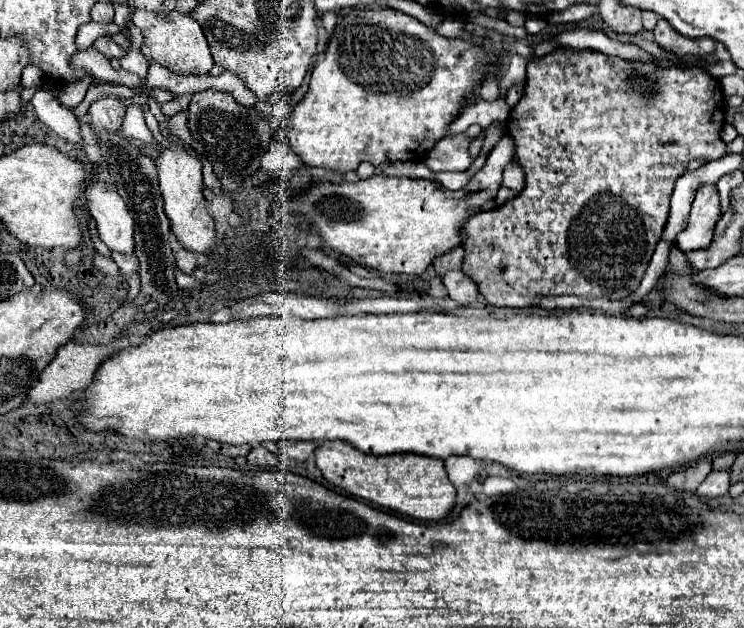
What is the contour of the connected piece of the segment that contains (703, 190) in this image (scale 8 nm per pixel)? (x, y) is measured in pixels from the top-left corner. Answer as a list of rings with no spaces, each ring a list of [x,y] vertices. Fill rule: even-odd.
[[[714,184],[700,186],[696,192],[696,200],[692,204],[688,228],[678,234],[676,246],[682,252],[710,246],[712,236],[714,236],[714,226],[720,220],[720,216],[722,216],[722,210],[720,210],[718,188]]]

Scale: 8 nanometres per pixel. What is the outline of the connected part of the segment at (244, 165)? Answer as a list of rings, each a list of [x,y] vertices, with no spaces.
[[[204,90],[192,96],[188,104],[188,128],[192,138],[204,146],[204,154],[212,162],[214,174],[218,178],[230,178],[238,184],[260,168],[260,158],[266,154],[274,136],[262,114],[254,108],[240,106],[232,94],[218,90]]]

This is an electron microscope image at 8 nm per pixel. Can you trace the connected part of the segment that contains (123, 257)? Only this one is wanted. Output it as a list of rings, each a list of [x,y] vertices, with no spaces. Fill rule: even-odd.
[[[112,252],[112,260],[118,264],[118,268],[120,268],[120,272],[124,276],[130,276],[138,268],[138,258],[134,254],[118,254],[118,252]]]

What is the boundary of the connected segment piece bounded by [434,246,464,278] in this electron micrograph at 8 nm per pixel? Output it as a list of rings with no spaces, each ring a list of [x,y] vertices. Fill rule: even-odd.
[[[462,246],[454,248],[454,250],[450,250],[450,252],[442,254],[442,256],[438,256],[434,260],[434,268],[436,268],[438,278],[442,278],[442,274],[446,270],[460,270],[462,268],[462,260],[464,260],[464,248]]]

